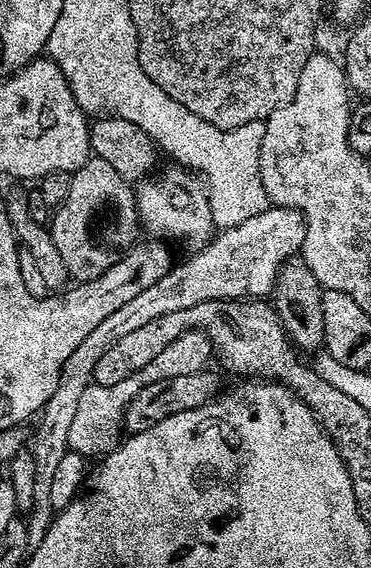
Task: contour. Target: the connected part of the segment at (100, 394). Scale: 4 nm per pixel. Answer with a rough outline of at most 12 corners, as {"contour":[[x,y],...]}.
{"contour":[[206,332],[169,342],[149,366],[92,382],[70,425],[70,451],[102,458],[125,436],[125,410],[149,382],[197,374],[213,360]]}

